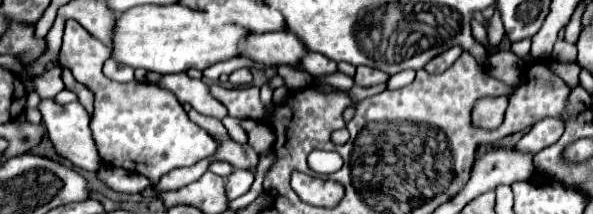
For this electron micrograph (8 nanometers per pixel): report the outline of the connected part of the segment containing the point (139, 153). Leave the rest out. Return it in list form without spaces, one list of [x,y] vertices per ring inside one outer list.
[[[66,22],[58,62],[96,94],[90,130],[104,164],[146,176],[152,186],[156,186],[170,170],[192,166],[216,150],[216,142],[188,118],[170,90],[142,82],[118,84],[106,78],[102,67],[110,55],[110,50],[90,36],[78,22]]]

